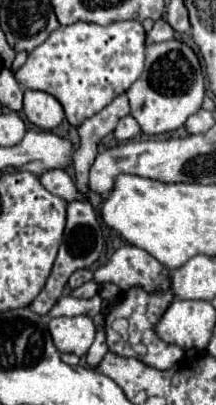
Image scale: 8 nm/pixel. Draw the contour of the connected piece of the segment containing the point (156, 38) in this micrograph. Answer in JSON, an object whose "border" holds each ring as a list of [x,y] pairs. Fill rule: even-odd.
{"border":[[[157,19],[153,29],[147,33],[147,43],[159,43],[159,41],[169,41],[175,37],[173,27],[165,19]]]}

